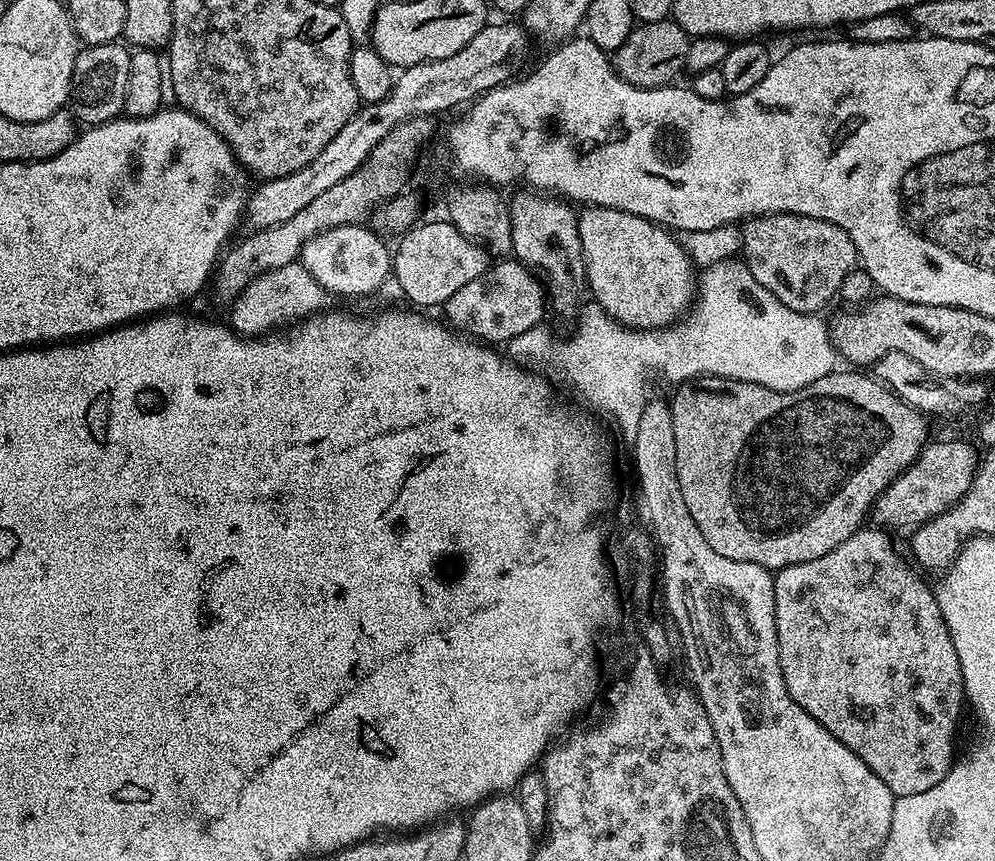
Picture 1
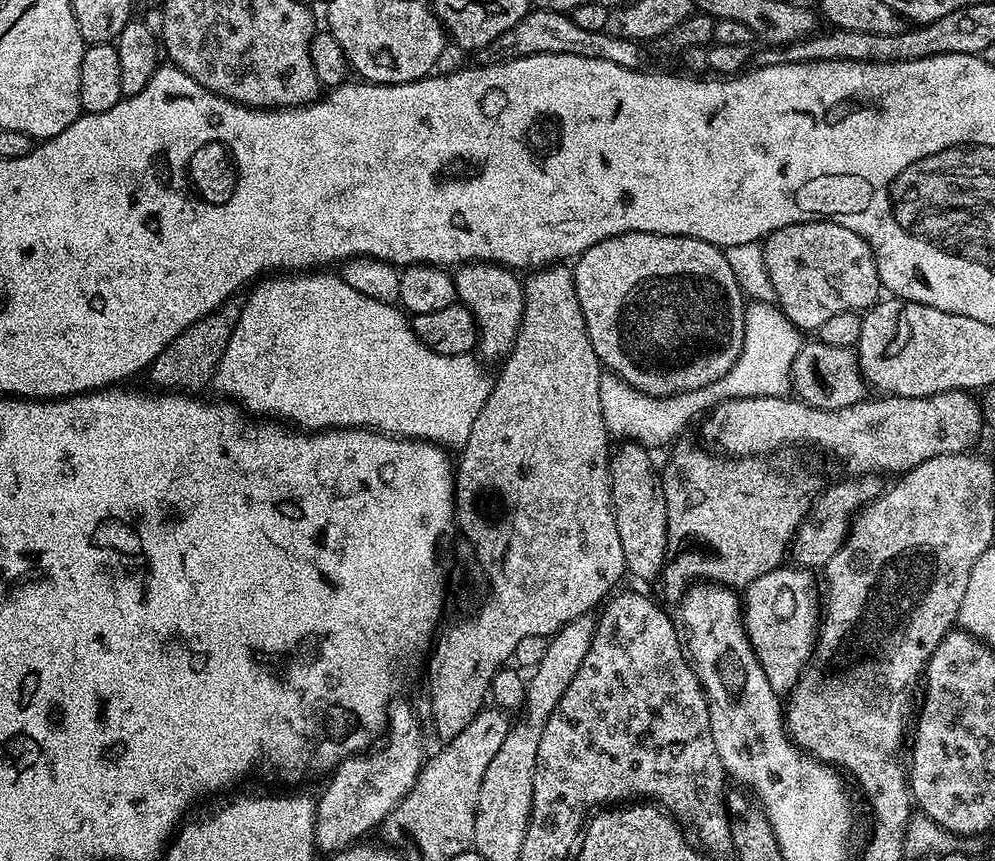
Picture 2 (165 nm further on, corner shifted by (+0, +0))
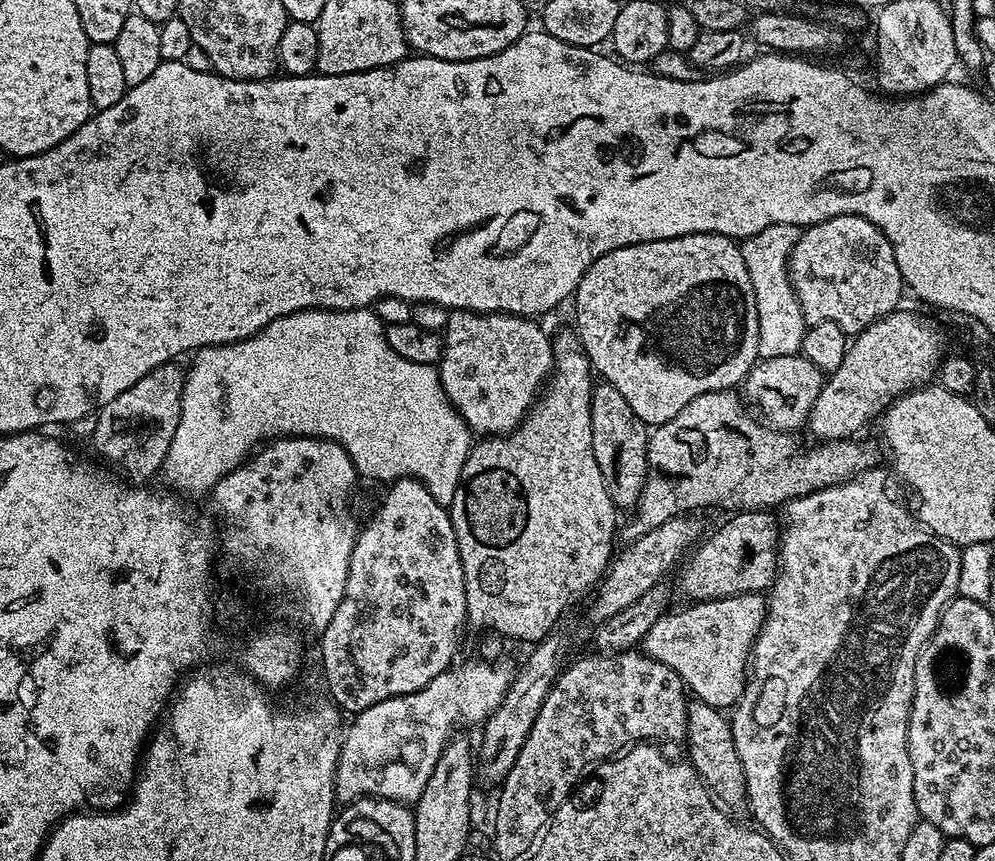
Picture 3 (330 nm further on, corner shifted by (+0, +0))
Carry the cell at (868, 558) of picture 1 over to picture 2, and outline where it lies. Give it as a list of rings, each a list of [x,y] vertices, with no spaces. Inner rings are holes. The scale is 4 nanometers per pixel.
[[[781,566],[770,574],[762,574],[762,578],[754,578],[742,592],[742,607],[744,609],[744,629],[760,660],[762,670],[770,682],[770,686],[778,694],[787,694],[795,689],[798,678],[804,673],[804,668],[812,658],[816,649],[816,637],[822,619],[822,600],[818,595],[818,580],[811,571],[799,566]]]

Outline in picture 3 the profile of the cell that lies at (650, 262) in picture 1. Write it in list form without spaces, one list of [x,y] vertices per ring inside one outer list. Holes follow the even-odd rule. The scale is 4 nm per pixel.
[[[695,232],[678,238],[666,238],[665,240],[651,240],[641,244],[622,246],[618,250],[610,250],[610,254],[602,254],[586,270],[582,282],[578,282],[574,293],[576,300],[576,328],[575,335],[584,347],[584,353],[588,361],[592,363],[593,369],[600,372],[607,383],[612,384],[618,393],[626,398],[634,414],[647,426],[655,426],[670,422],[682,406],[690,406],[694,398],[711,392],[723,392],[732,390],[748,375],[753,364],[758,360],[758,316],[755,310],[754,290],[751,289],[750,275],[746,272],[740,253],[740,244],[731,236],[719,236],[716,232]]]

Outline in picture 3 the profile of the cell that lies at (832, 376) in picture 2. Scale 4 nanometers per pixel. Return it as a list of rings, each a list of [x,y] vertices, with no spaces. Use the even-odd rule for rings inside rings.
[[[797,354],[769,360],[761,359],[753,364],[742,381],[742,389],[744,388],[743,395],[747,403],[755,409],[763,423],[769,428],[791,433],[792,428],[798,427],[799,424],[801,427],[807,421],[825,379],[825,373],[818,371],[805,356]]]

